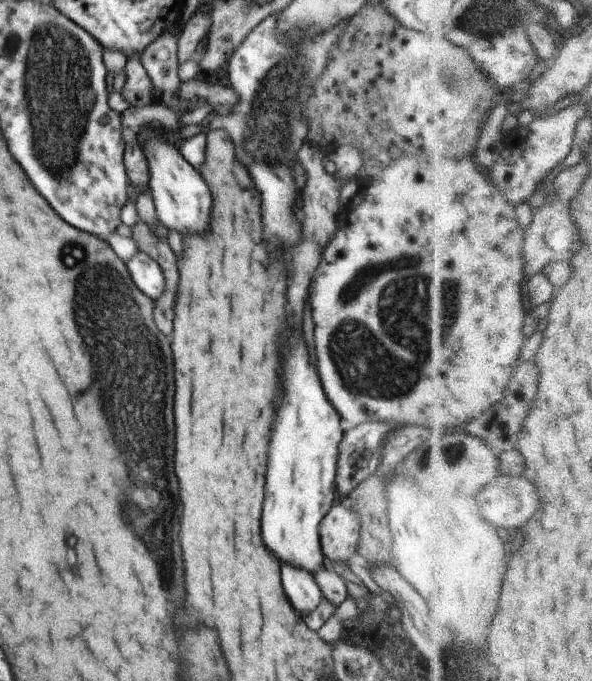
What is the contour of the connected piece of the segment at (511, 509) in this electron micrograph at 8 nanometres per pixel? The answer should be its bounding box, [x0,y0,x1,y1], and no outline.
[477,474,542,528]

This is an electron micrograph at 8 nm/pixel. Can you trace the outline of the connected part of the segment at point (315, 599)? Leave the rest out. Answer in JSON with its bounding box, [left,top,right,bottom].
[282,566,322,616]

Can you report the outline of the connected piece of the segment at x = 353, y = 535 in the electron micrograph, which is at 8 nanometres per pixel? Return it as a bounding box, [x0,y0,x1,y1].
[319,506,360,563]

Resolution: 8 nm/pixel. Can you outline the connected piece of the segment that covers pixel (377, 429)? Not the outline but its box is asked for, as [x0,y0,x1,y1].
[335,422,398,496]

